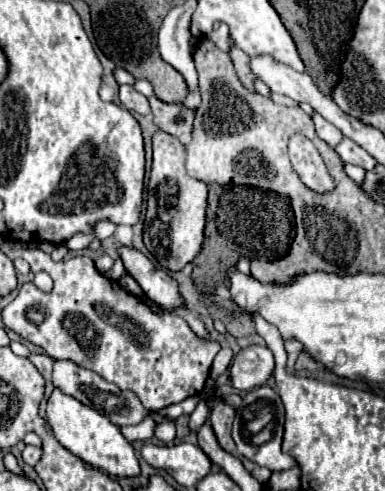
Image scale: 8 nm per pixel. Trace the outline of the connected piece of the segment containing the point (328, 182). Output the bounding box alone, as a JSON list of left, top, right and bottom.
[288,134,332,192]

